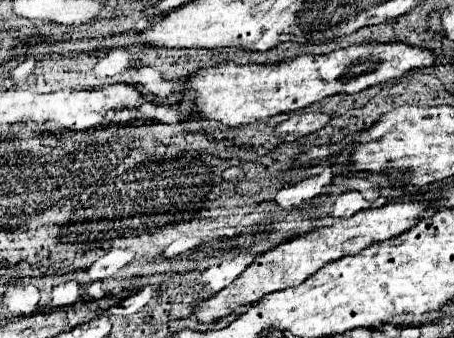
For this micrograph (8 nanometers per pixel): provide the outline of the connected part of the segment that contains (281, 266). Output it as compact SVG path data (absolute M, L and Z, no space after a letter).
M422 200L422 202L388 202L380 208L368 208L360 210L350 218L336 218L332 226L322 226L312 232L300 234L292 240L286 240L278 244L276 248L260 254L254 258L254 262L224 290L218 294L202 300L196 308L194 314L198 316L200 322L214 322L222 316L228 316L236 308L244 304L254 304L258 302L264 294L284 290L290 286L298 286L304 282L308 276L312 276L316 270L320 270L324 264L334 262L346 254L358 254L362 248L382 242L388 238L394 238L402 234L404 230L410 230L416 226L422 218L424 212L432 210L436 206L436 200Z

